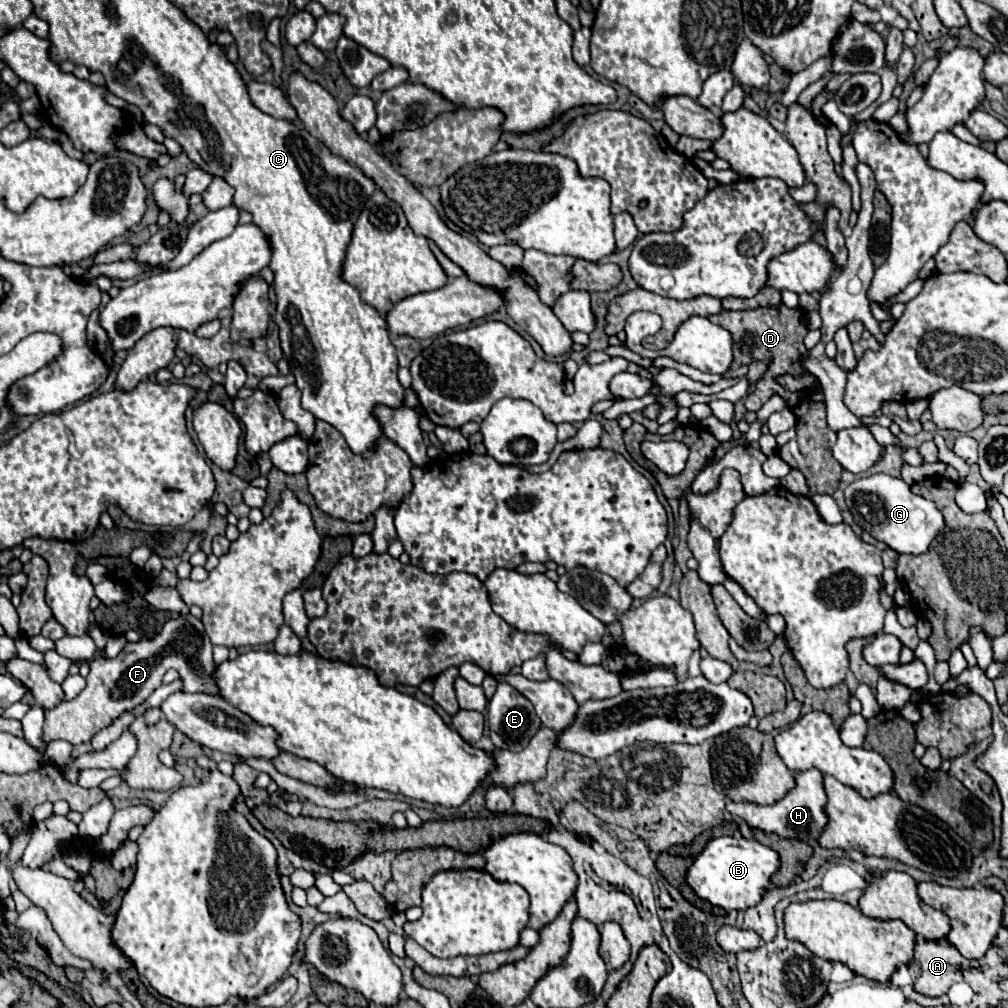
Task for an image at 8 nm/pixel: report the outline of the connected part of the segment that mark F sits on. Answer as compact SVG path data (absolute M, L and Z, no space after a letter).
M193 614L189 616L181 616L175 620L169 620L165 624L165 628L159 632L159 636L155 636L153 640L139 640L137 644L127 644L125 650L115 658L109 660L103 654L97 654L95 660L91 662L91 672L87 676L87 686L85 690L75 696L73 700L61 702L57 708L53 708L53 712L45 710L45 732L43 732L43 740L67 740L71 744L83 744L83 742L91 742L91 738L113 724L113 720L117 720L119 716L123 716L125 712L135 710L139 704L145 704L145 700L153 694L155 688L161 686L163 674L167 668L175 668L183 680L181 690L183 692L205 692L205 694L213 694L219 696L219 688L215 684L215 662L211 656L213 644L209 640L209 636L205 636L205 628L203 622L199 618L195 618Z

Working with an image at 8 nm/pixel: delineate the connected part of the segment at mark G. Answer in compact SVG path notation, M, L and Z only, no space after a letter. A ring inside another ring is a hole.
M873 474L869 478L855 480L847 486L845 500L855 518L855 524L899 554L925 554L931 542L937 538L939 530L945 526L943 514L931 500L913 494L909 484L905 484L901 478L893 478L887 474Z

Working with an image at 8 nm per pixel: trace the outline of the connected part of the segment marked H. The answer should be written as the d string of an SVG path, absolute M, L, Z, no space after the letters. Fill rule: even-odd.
M813 768L809 772L797 772L795 782L797 782L797 786L793 788L793 792L789 792L783 800L779 800L773 806L727 802L727 810L733 816L739 816L741 820L745 820L751 828L761 828L763 832L773 832L781 838L795 838L795 840L803 840L807 844L813 844L813 842L817 842L817 838L821 836L823 828L829 822L829 818L825 814L827 794L823 790L823 776L821 776L821 772L817 772Z

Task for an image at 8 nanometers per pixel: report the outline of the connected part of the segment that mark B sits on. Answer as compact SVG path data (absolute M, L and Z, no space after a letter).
M723 836L709 842L709 846L695 858L687 870L687 884L695 894L725 910L747 910L763 900L769 888L769 878L779 870L779 854L757 840Z

